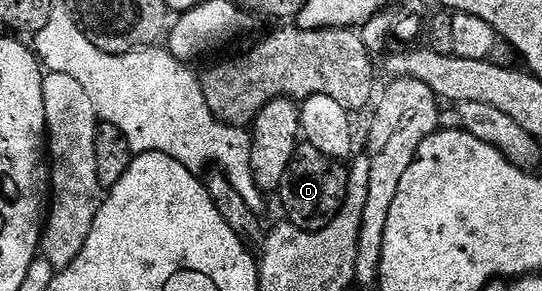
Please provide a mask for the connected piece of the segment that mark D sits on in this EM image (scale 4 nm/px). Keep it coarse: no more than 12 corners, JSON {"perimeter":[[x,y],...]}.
{"perimeter":[[296,147],[278,190],[287,224],[321,228],[348,190],[349,166]]}

